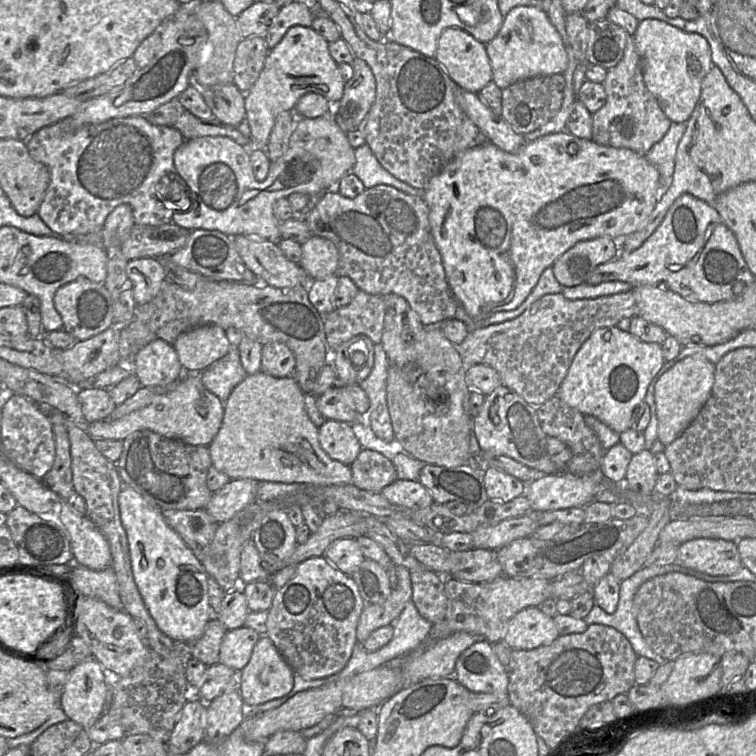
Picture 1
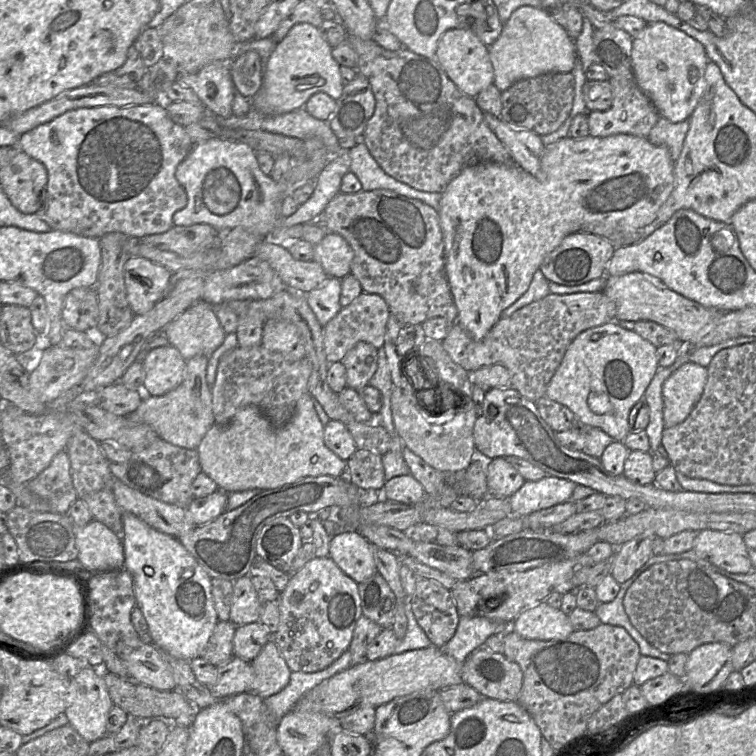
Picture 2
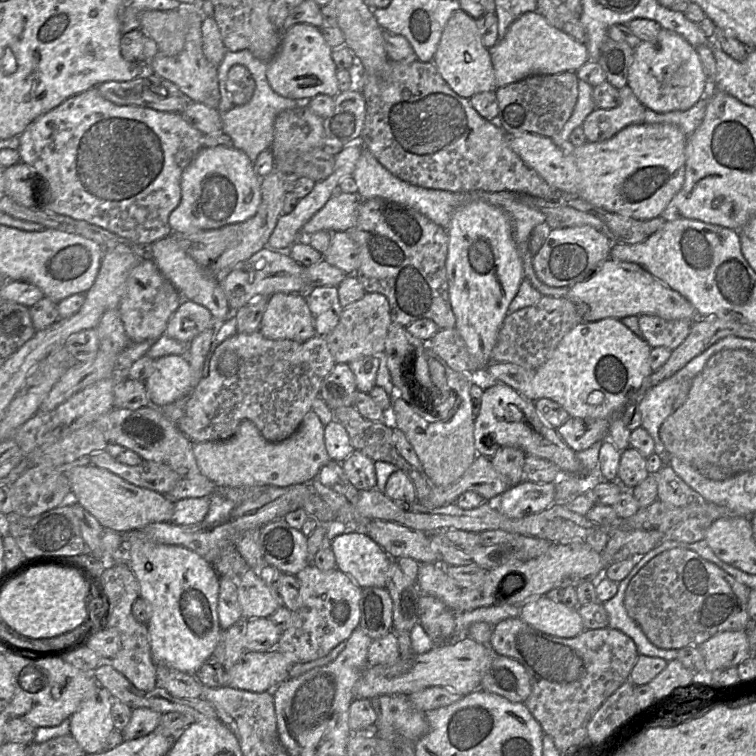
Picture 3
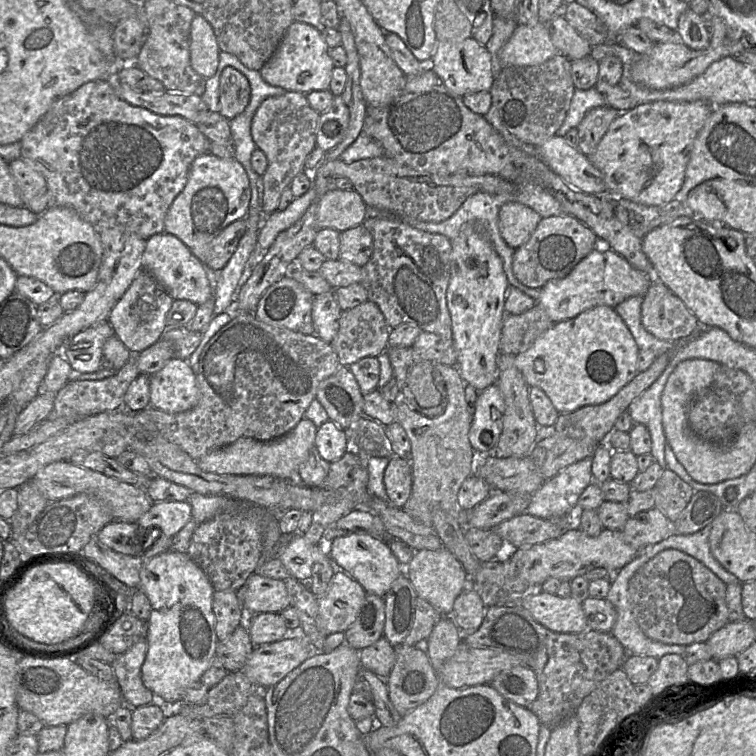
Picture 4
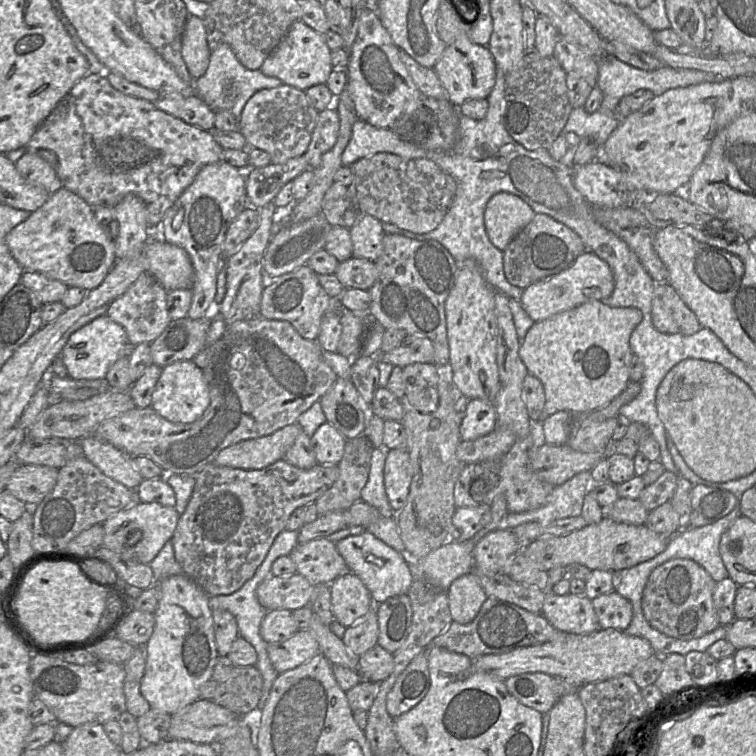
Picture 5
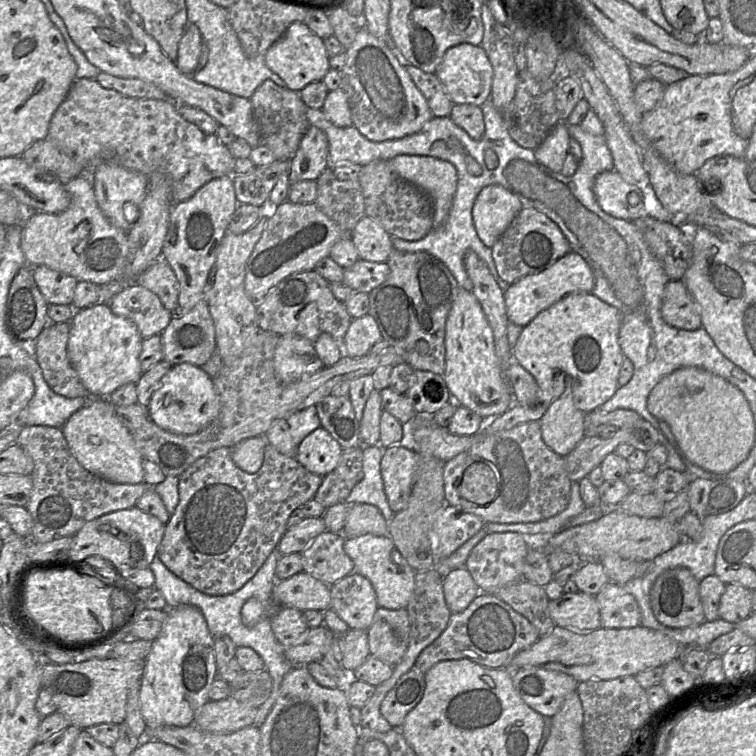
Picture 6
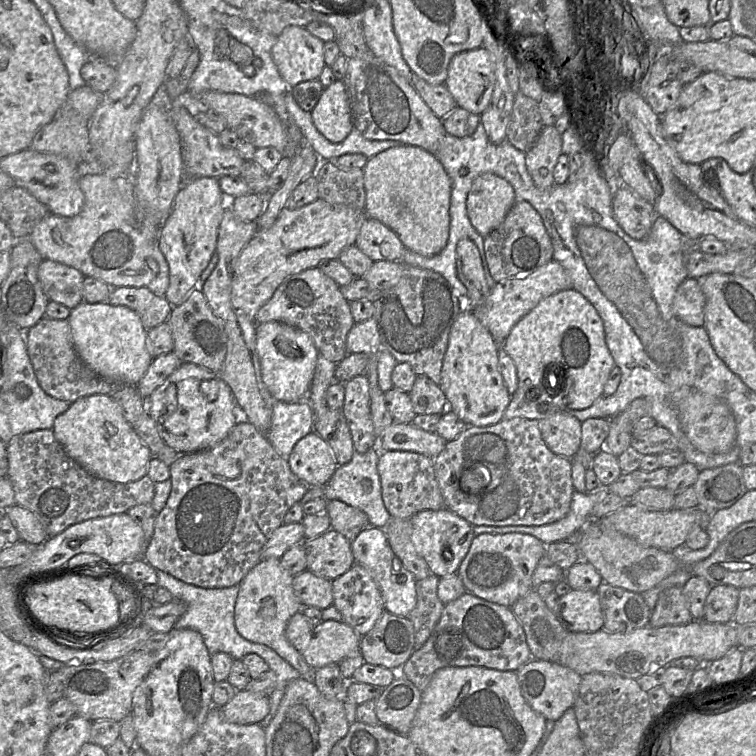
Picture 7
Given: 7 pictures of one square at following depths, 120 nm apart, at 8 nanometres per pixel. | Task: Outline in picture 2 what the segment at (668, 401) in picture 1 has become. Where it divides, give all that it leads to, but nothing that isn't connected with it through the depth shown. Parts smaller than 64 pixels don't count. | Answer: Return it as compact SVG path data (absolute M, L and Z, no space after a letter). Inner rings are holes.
M687 362L664 381L664 427L680 424L689 416L703 393L707 374L707 367Z

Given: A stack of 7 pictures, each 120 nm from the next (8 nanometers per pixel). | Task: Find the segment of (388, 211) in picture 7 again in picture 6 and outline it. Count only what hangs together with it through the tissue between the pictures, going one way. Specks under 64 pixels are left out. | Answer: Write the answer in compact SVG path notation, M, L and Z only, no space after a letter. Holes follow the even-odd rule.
M398 155L390 163L401 178L428 194L433 208L433 228L442 226L456 191L456 168L447 161L419 155Z

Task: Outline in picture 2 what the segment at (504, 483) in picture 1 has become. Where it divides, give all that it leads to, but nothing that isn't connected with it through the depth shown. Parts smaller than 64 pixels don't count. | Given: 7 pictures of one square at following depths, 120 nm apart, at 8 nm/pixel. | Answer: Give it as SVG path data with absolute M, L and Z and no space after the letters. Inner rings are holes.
M496 457L485 462L487 483L491 495L508 499L526 482L505 457Z

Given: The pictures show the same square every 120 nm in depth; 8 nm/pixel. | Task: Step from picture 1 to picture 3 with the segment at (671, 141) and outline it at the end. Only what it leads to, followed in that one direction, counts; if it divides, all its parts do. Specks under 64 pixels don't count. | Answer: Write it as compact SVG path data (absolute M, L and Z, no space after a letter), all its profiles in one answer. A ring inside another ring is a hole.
M703 96L693 107L686 111L657 113L646 108L644 113L644 123L672 124L677 126L683 134L689 137L703 120L707 101L706 96Z

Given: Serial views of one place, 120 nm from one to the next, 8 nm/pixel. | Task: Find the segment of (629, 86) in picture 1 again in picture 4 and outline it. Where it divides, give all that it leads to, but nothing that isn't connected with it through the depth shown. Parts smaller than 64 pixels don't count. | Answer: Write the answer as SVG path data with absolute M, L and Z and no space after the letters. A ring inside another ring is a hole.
M609 106L588 111L577 126L578 150L585 156L592 154L619 114L619 111Z

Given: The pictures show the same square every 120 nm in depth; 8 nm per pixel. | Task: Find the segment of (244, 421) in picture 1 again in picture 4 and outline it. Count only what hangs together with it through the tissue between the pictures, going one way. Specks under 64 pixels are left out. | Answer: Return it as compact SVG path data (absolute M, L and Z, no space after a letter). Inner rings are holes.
M303 417L291 431L281 437L270 441L241 437L233 443L208 452L196 462L204 472L218 475L259 475L286 480L297 479L299 467L315 447L316 432L317 427L314 423Z

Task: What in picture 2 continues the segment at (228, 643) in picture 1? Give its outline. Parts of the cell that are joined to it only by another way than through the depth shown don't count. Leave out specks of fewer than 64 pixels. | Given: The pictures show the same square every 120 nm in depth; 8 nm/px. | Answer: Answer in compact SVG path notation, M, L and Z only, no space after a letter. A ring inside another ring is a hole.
M259 621L237 626L233 637L234 657L251 663L271 639L273 634Z

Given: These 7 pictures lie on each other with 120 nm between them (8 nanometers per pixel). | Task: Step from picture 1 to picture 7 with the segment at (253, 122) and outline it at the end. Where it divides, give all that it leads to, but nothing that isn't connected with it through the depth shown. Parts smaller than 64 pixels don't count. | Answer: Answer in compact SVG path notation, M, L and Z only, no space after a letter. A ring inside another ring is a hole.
M286 27L277 37L271 55L281 77L291 87L317 80L325 66L324 42L305 27Z

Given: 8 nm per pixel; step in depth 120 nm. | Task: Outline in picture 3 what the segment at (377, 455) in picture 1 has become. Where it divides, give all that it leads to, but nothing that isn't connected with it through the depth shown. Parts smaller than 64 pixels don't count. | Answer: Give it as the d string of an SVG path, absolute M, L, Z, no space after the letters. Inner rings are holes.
M354 450L342 463L345 476L359 491L375 489L377 479L374 461Z

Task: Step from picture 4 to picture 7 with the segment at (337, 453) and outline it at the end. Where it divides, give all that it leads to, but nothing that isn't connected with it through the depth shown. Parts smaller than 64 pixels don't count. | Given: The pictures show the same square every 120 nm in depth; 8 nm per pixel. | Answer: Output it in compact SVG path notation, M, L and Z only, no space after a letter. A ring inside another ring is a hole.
M313 431L295 444L288 463L309 487L324 486L338 467L329 445Z

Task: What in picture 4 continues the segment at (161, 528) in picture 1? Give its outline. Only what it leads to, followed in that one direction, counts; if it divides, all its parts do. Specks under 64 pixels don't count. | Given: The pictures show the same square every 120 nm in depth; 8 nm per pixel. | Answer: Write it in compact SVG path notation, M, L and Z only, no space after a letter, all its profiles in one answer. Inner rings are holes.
M168 550L149 559L142 559L139 588L148 597L151 612L147 620L147 654L141 669L143 684L166 705L183 702L183 691L210 667L218 643L215 616L212 611L214 588L204 571L187 555Z

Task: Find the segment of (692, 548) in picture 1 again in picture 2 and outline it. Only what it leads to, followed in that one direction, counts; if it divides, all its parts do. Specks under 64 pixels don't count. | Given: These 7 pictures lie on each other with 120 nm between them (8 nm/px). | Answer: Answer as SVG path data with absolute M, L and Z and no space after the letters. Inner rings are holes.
M702 530L696 533L693 550L715 566L730 573L746 574L754 570L743 535L734 532Z

